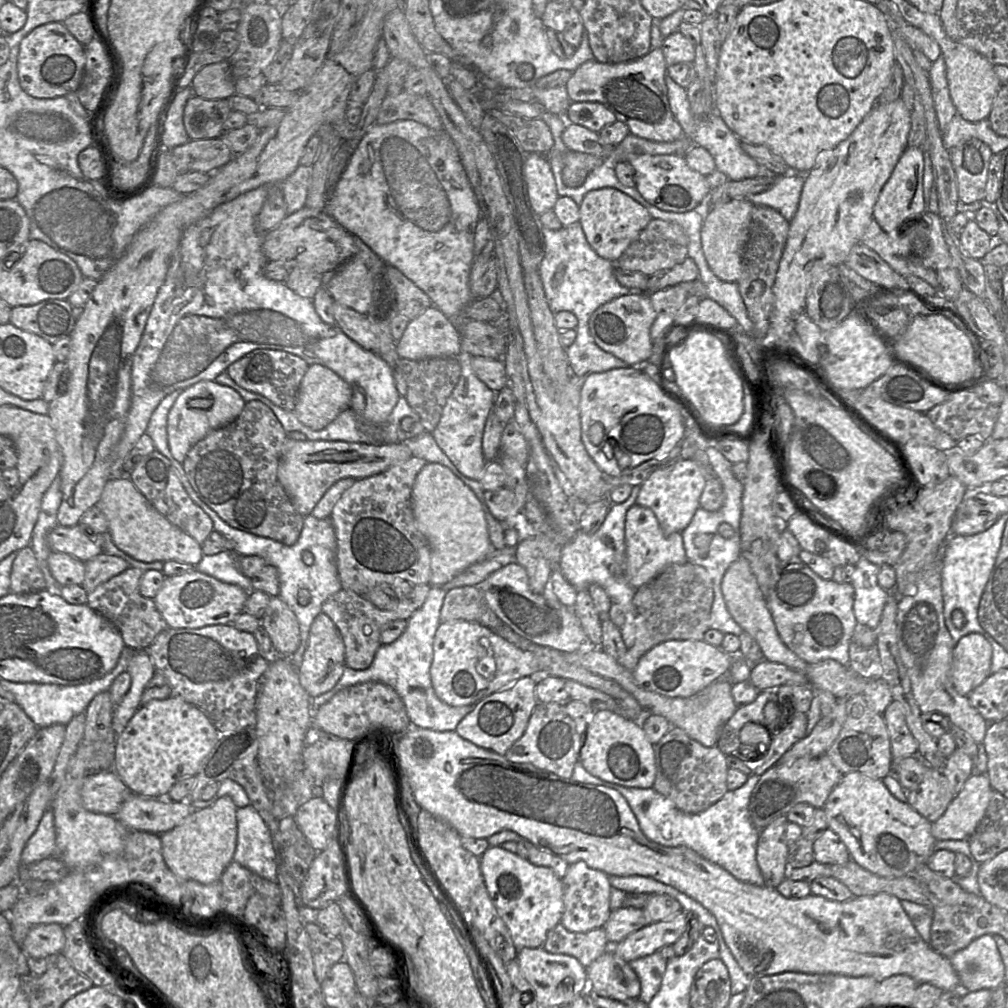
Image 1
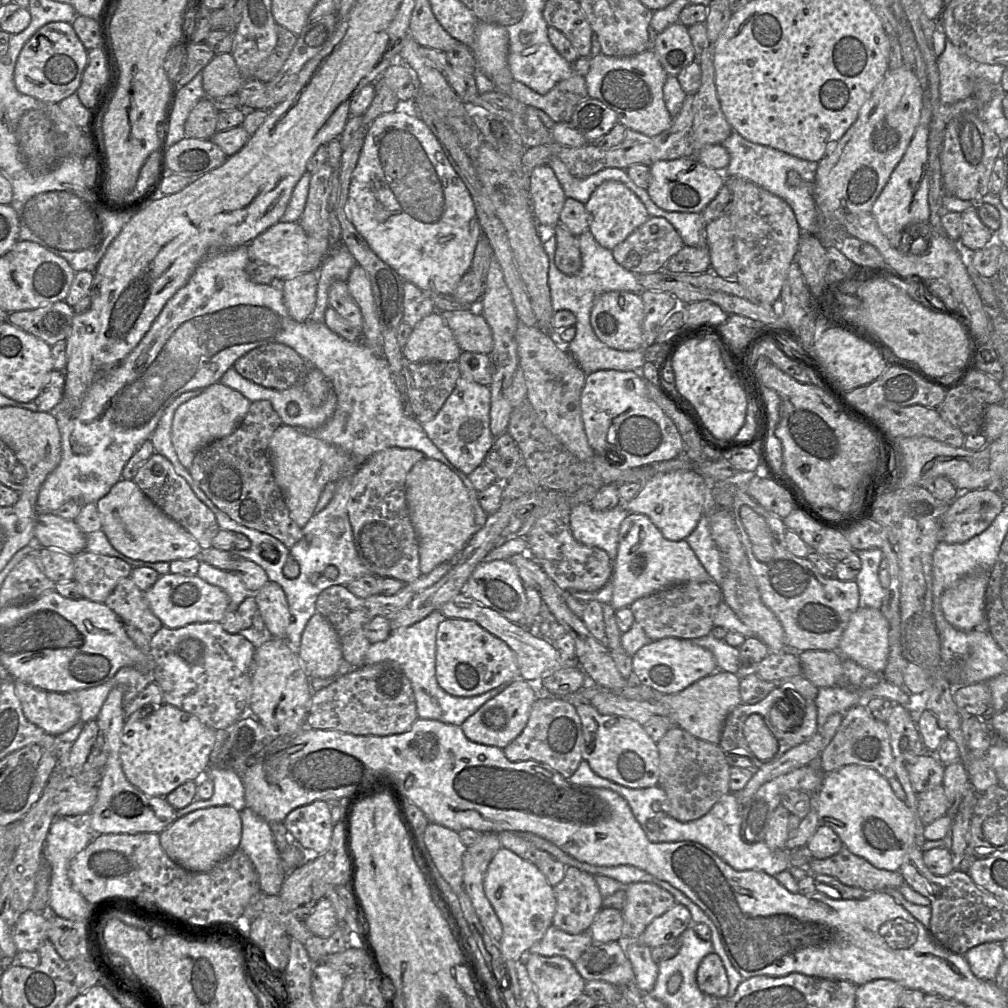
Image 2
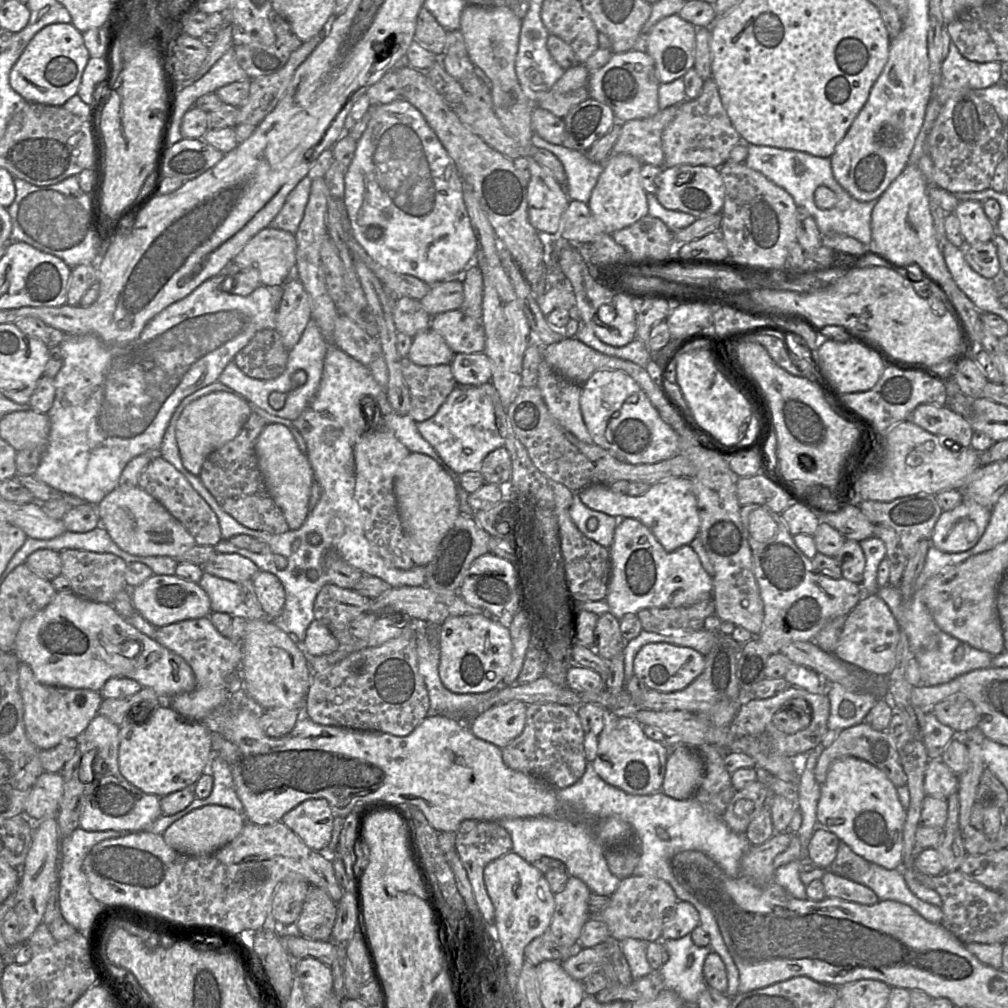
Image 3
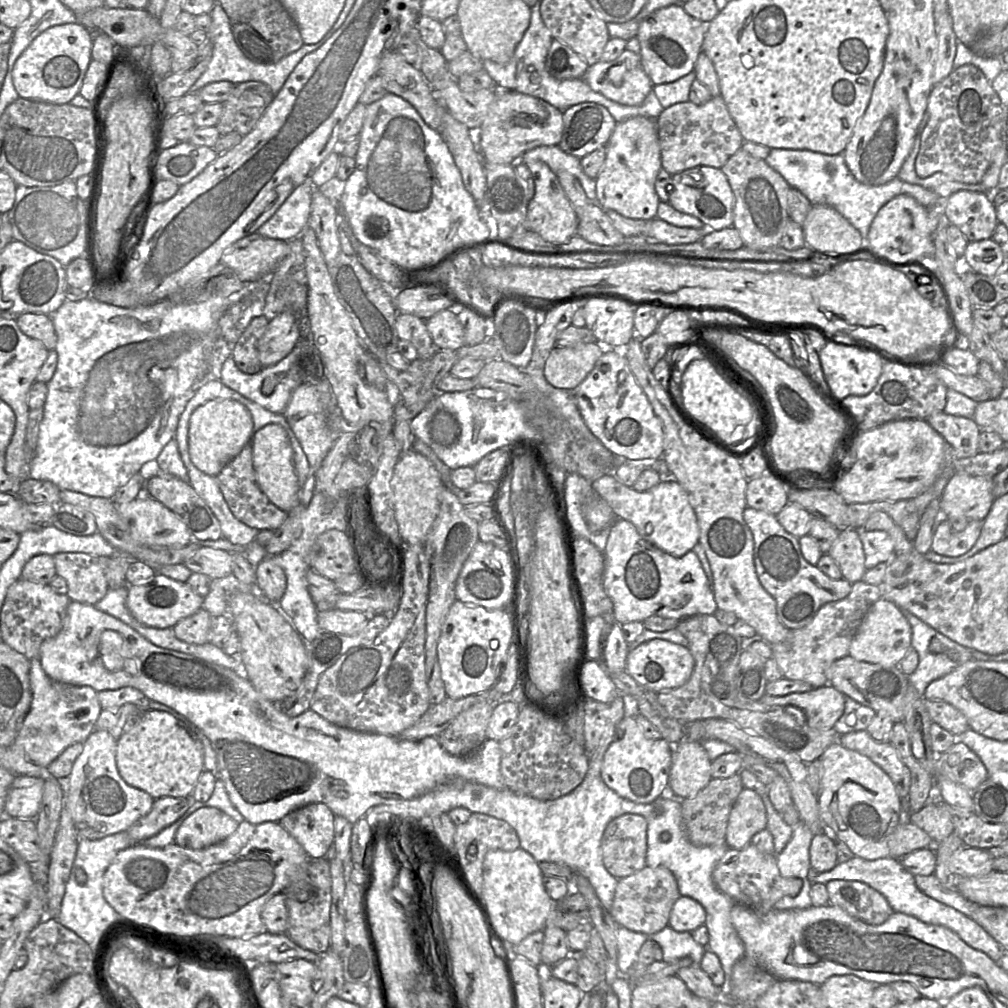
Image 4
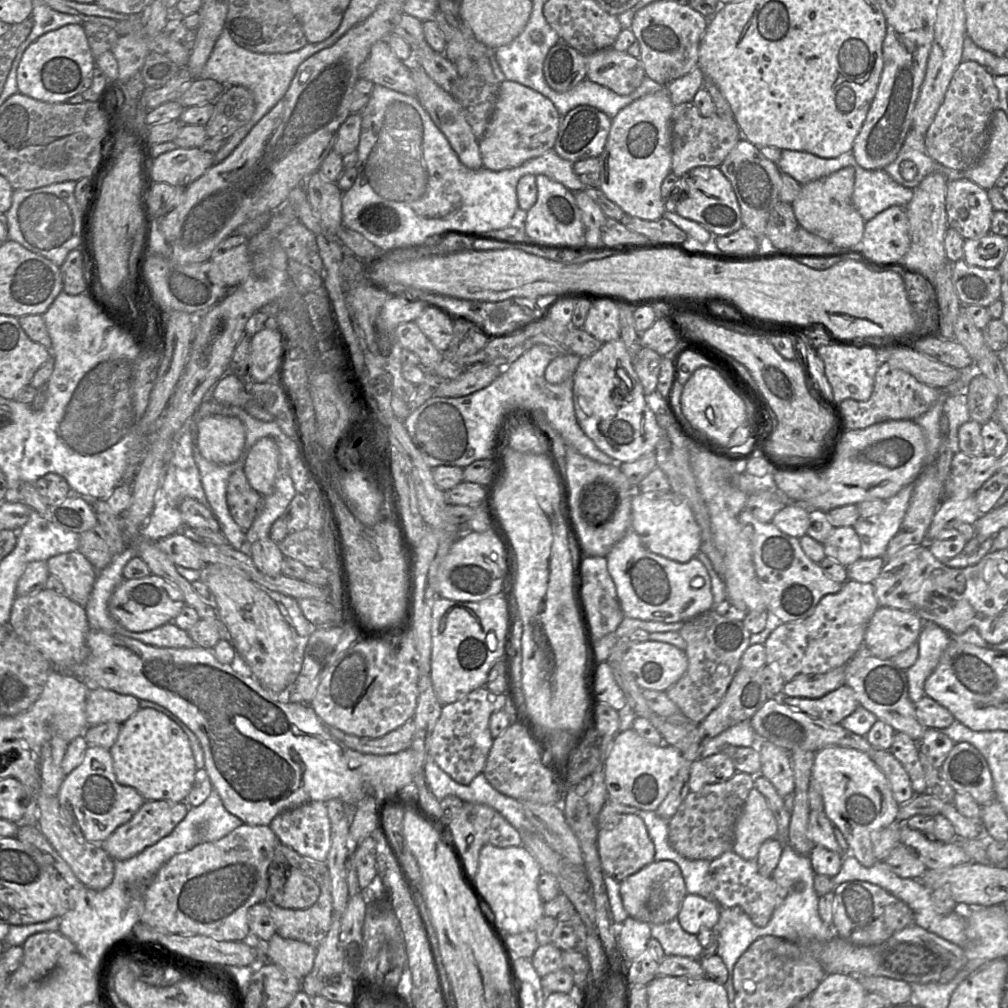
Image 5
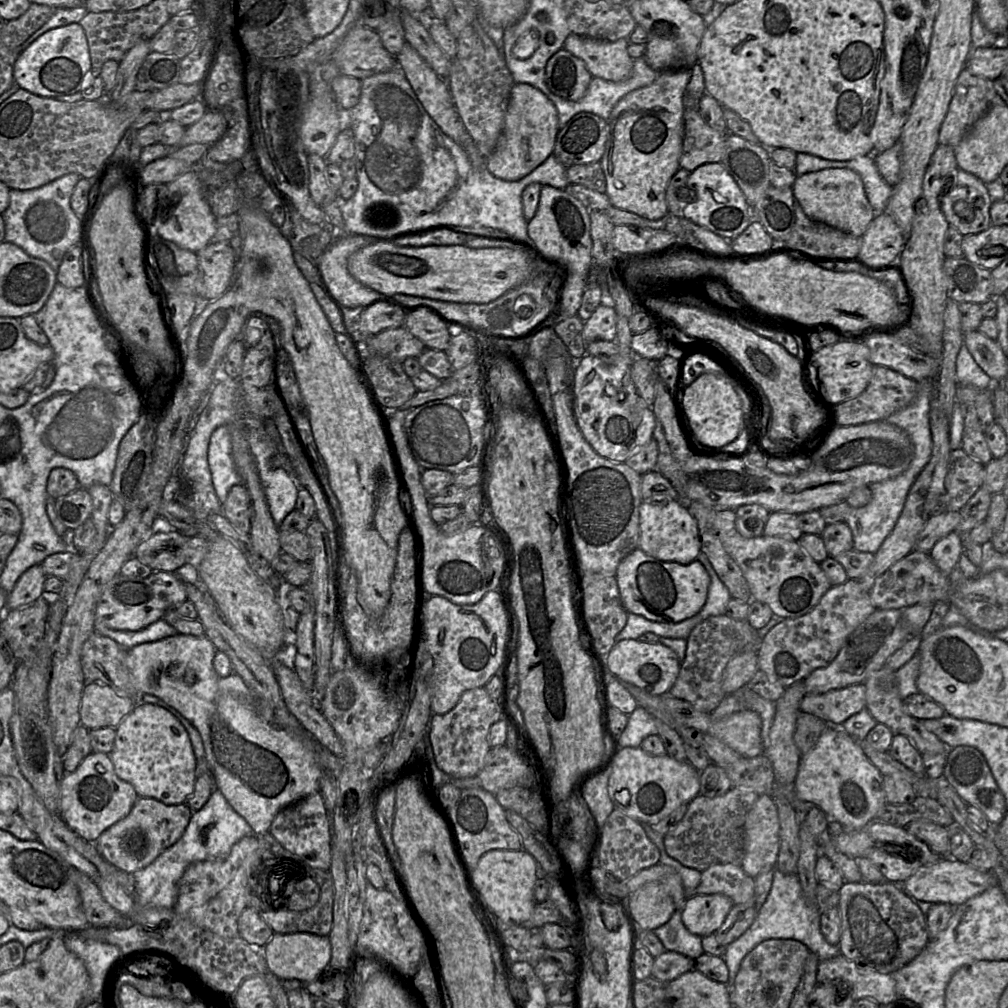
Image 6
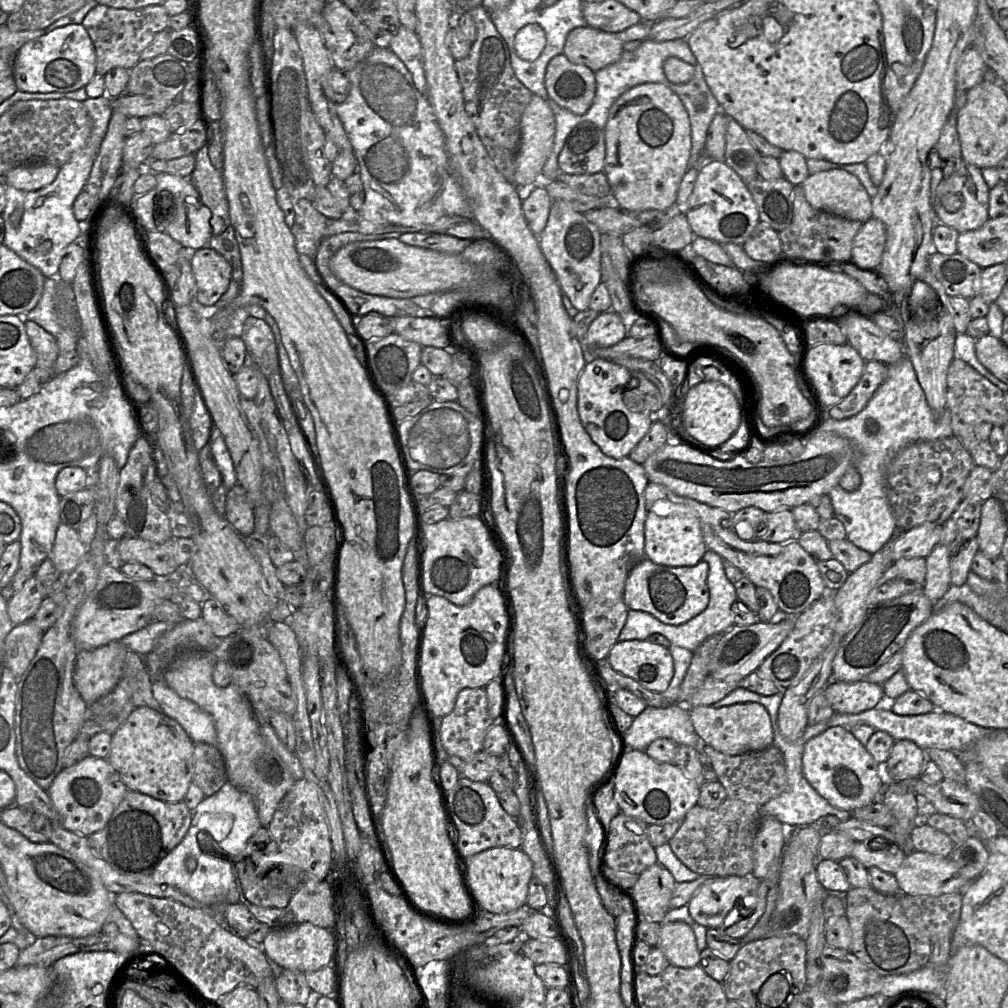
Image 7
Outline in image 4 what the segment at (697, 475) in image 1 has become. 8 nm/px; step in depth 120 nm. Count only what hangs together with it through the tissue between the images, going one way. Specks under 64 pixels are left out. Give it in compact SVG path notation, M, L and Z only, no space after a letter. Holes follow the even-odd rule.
M605 474L592 481L592 488L611 506L617 519L633 523L645 539L662 551L680 558L699 542L698 519L689 496L672 477L664 477L654 488L639 492L622 484L614 474Z

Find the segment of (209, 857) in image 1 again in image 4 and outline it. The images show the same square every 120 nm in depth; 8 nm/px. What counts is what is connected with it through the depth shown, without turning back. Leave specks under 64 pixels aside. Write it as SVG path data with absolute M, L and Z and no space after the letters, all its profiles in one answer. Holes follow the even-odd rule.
M203 807L179 826L174 843L183 848L203 849L231 835L239 823L215 807Z

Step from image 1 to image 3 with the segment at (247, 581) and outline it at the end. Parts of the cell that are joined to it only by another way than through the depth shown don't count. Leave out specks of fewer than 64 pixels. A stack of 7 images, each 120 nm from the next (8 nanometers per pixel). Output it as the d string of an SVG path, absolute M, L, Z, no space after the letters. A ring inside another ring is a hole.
M204 572L199 585L210 599L211 611L238 614L243 609L241 585Z

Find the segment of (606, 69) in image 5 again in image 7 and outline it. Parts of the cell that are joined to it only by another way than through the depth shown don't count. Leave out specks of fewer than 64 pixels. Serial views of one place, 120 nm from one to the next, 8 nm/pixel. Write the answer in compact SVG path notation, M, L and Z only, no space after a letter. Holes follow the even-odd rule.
M645 21L619 33L609 33L589 26L578 27L568 34L563 53L571 62L597 72L621 59L626 42L643 42L647 38L649 23Z

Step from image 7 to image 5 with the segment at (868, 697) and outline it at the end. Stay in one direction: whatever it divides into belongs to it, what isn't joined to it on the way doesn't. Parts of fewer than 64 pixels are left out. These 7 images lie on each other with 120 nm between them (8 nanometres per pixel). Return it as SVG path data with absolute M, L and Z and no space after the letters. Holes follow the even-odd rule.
M847 685L820 698L780 696L779 699L793 709L832 724L839 724L859 706L854 690Z

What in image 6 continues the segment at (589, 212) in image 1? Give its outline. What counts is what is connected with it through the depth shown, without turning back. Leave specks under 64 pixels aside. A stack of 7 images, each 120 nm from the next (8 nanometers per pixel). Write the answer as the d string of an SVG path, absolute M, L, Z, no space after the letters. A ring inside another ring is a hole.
M691 69L659 72L651 85L630 92L614 107L607 120L608 137L599 162L606 180L605 194L611 206L649 220L659 220L668 213L665 194L670 179L680 169L684 138L684 95L690 78Z

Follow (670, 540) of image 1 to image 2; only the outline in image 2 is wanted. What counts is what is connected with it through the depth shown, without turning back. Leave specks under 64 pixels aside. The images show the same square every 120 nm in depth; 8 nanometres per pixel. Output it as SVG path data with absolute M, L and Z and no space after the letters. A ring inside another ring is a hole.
M629 513L620 526L618 552L614 562L611 605L615 610L630 607L637 599L666 586L687 582L708 582L711 577L685 541L670 541L645 514Z

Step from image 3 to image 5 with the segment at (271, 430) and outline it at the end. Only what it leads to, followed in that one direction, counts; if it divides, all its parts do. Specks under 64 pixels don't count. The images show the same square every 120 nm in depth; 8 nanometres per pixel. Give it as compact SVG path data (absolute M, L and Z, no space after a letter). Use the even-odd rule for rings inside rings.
M263 437L248 451L244 472L251 487L262 496L274 491L279 470L279 449L274 439Z

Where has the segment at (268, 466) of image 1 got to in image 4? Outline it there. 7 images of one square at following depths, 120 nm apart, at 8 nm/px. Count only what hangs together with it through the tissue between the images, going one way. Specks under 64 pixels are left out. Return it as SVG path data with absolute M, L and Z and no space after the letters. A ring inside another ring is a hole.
M248 442L240 453L225 465L216 478L233 515L249 527L274 531L287 519L287 512L274 505L256 482L251 442Z

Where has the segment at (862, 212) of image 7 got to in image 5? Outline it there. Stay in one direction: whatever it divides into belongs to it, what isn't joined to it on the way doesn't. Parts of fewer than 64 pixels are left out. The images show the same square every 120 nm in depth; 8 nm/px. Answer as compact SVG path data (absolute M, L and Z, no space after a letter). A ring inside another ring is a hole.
M845 167L801 185L799 194L792 202L798 225L839 248L858 247L862 241L865 222L852 204L854 181L853 167Z

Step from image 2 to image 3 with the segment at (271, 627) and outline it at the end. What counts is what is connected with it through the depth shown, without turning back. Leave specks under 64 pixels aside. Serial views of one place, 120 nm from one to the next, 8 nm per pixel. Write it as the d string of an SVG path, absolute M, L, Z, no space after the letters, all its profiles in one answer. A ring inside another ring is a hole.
M259 570L253 578L257 598L267 617L278 620L286 600L285 589L279 578L267 571Z

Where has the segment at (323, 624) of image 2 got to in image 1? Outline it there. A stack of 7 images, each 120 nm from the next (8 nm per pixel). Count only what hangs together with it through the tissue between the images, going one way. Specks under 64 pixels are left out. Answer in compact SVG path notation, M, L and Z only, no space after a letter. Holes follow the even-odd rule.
M323 612L312 622L307 648L297 669L301 686L310 698L330 691L340 680L345 668L345 647L341 634L334 622Z

